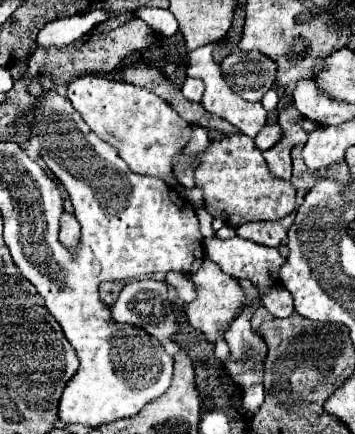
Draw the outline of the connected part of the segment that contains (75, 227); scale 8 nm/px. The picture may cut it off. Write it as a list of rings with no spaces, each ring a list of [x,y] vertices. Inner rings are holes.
[[[64,212],[60,216],[60,242],[66,248],[76,248],[80,244],[78,240],[80,240],[80,224],[74,214]]]

